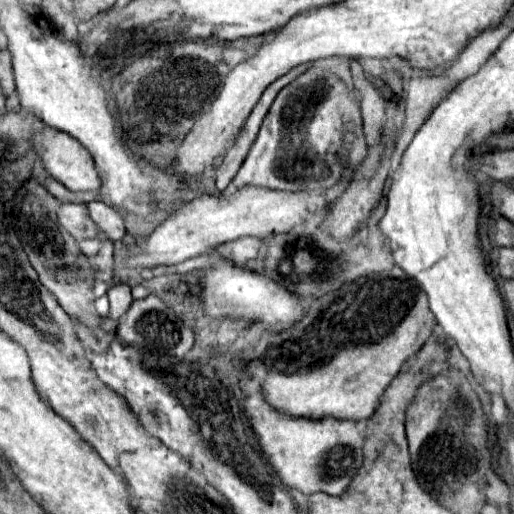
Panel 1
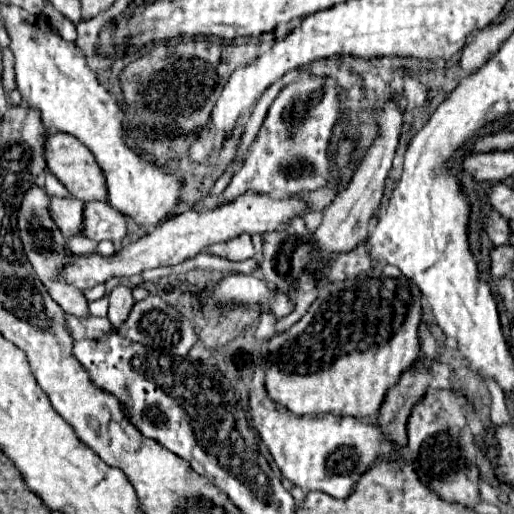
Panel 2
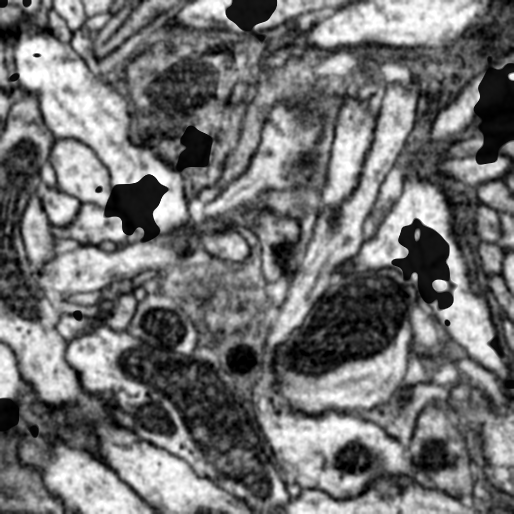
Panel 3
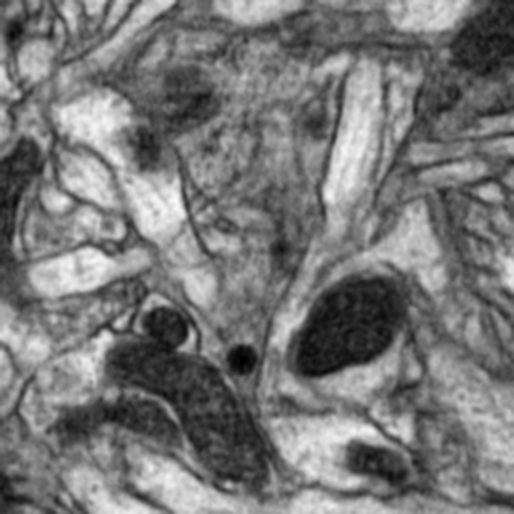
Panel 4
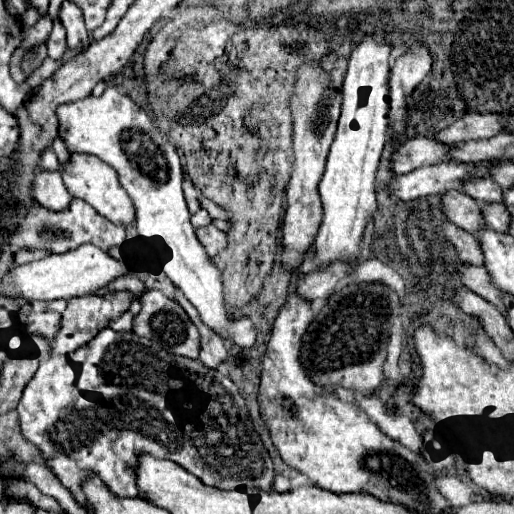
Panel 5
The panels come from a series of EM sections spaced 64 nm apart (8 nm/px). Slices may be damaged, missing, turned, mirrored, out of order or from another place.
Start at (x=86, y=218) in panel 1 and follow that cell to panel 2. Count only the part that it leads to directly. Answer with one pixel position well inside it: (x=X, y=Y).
(x=68, y=213)

